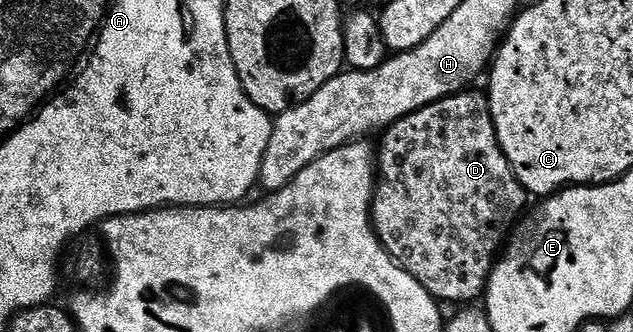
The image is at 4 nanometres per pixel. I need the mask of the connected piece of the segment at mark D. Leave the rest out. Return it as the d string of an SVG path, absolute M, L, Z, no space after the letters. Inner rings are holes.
M473 91L437 100L396 120L384 129L381 149L378 147L375 152L371 223L377 241L400 268L407 270L419 286L431 293L434 300L461 304L457 306L468 305L465 304L468 300L482 299L494 263L511 229L526 211L527 199L525 187L518 182L497 141L489 97Z

